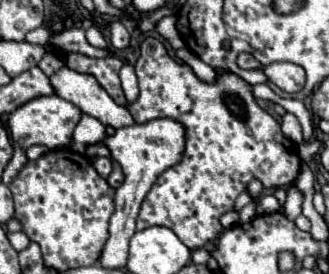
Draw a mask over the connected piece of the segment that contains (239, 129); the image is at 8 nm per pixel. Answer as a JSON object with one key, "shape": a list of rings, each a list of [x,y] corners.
{"shape":[[[147,37],[140,45],[140,56],[135,64],[139,78],[139,98],[127,104],[135,122],[149,122],[153,118],[175,118],[187,128],[187,146],[183,160],[173,168],[165,170],[149,194],[141,204],[141,212],[137,218],[137,230],[145,230],[149,226],[167,226],[171,228],[185,246],[191,250],[213,244],[221,234],[221,214],[233,210],[235,198],[247,188],[253,178],[259,178],[265,188],[287,188],[293,184],[301,170],[301,158],[297,144],[283,136],[279,122],[267,114],[253,96],[253,86],[247,84],[233,72],[217,74],[215,82],[203,82],[195,76],[191,66],[175,62],[163,42]]]}

